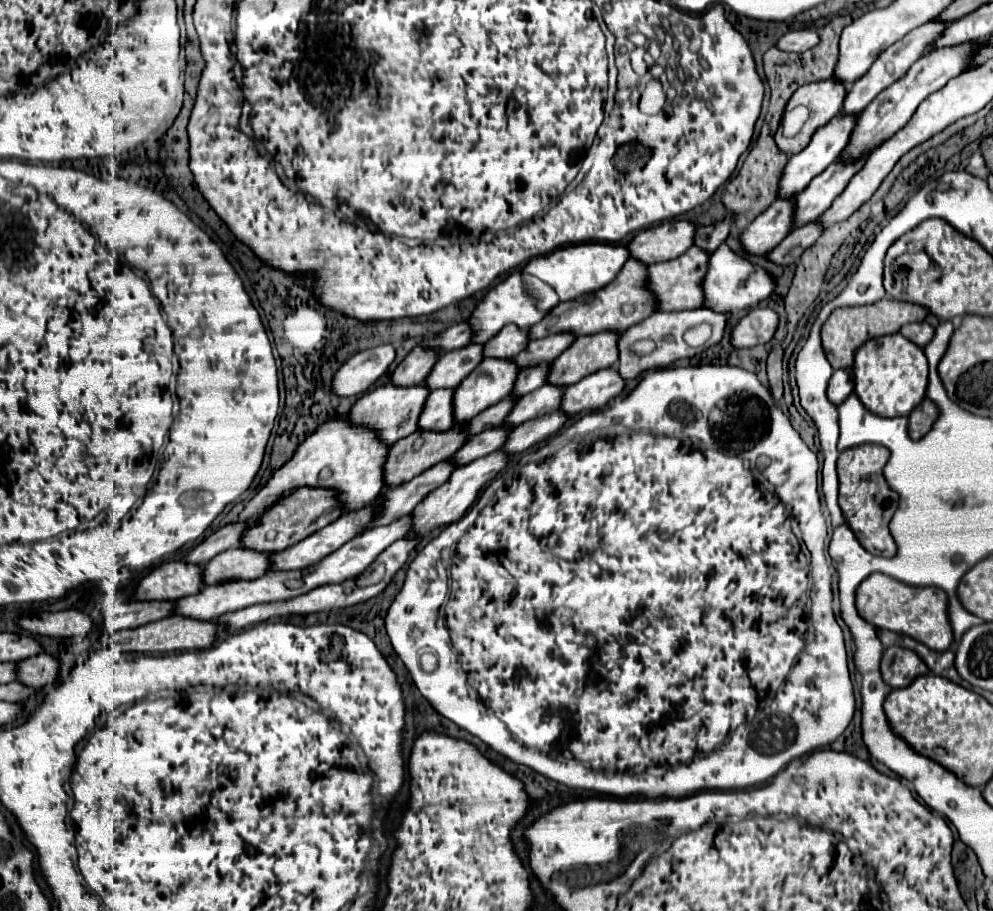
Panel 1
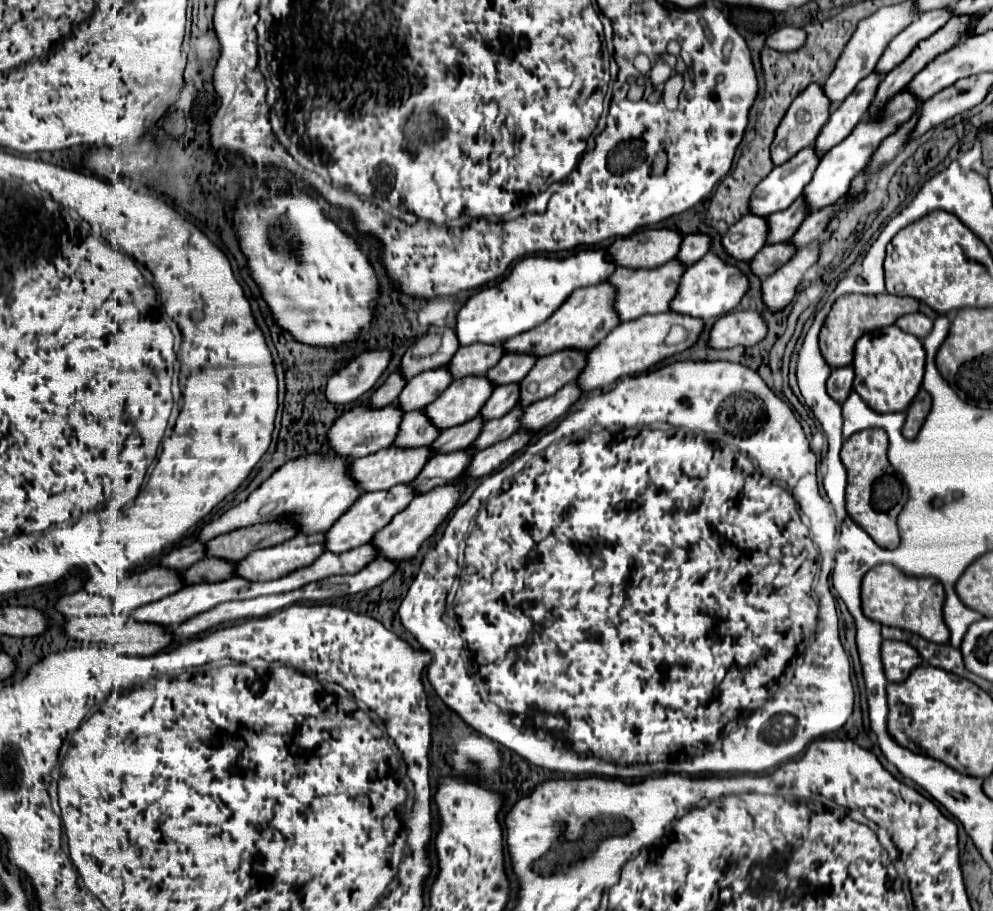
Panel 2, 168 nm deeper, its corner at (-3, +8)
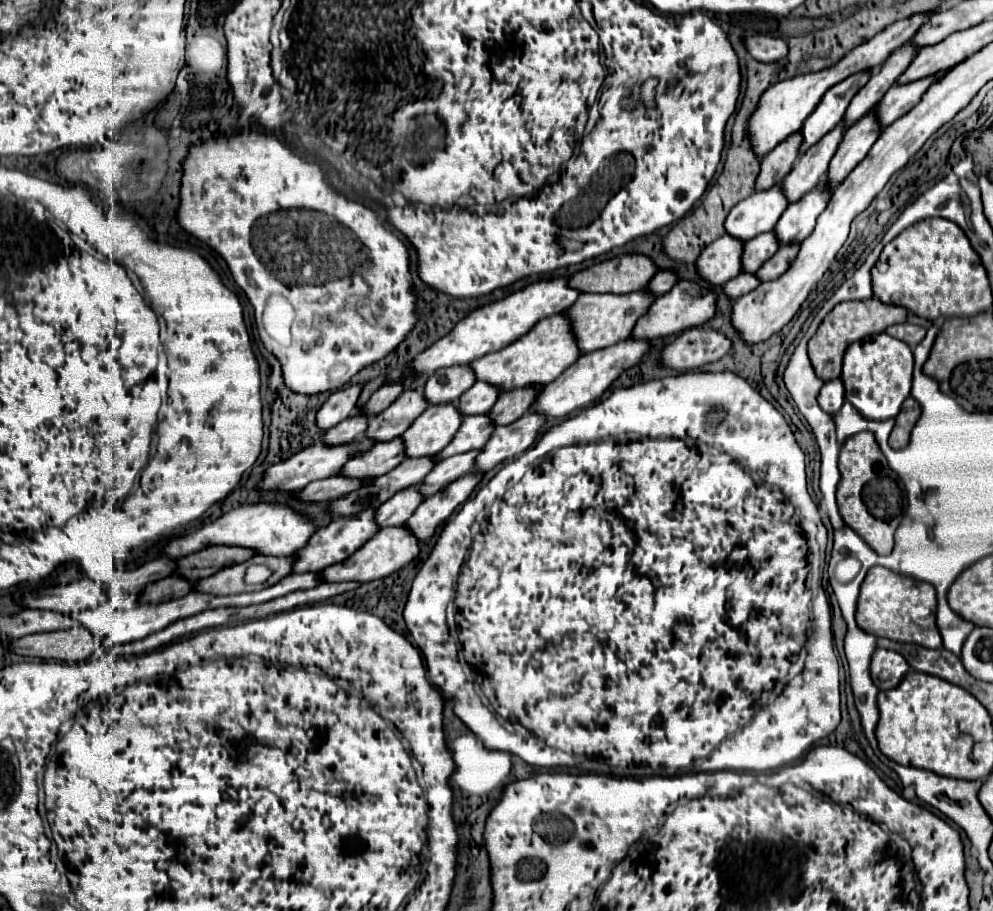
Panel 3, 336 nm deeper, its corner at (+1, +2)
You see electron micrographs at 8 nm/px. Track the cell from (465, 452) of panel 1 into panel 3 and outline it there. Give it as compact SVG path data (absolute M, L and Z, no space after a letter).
M414 488L400 490L400 494L394 494L388 502L384 502L384 506L376 510L374 522L378 524L378 528L404 526L420 502L422 498Z

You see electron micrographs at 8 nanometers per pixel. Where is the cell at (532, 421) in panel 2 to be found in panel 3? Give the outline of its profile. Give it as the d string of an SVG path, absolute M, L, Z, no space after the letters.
M528 412L524 418L516 420L514 426L498 426L492 438L480 450L474 460L474 474L486 474L502 462L510 462L522 452L526 452L538 436L538 428L546 422L544 416Z

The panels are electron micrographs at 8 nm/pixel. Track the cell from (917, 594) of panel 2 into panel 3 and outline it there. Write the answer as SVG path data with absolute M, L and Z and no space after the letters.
M874 566L868 570L860 588L856 608L856 622L864 632L890 638L896 642L918 644L924 648L940 648L942 638L936 628L934 614L936 614L936 592L932 584L892 572L884 566Z

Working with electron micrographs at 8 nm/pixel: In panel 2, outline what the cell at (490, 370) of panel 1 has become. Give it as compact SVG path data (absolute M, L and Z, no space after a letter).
M464 376L454 380L432 404L426 406L426 416L440 430L464 424L480 414L482 406L494 392L492 380L486 376Z

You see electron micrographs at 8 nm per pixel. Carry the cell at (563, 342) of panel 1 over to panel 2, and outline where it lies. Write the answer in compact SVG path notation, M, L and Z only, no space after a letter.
M508 352L502 356L502 360L496 364L496 368L488 370L488 378L500 386L500 384L510 384L510 382L520 382L536 364L538 356L536 354L516 354Z

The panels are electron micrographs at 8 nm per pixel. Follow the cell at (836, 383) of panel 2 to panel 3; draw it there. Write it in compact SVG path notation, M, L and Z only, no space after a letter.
M836 378L832 382L826 382L818 394L818 404L824 412L828 414L836 414L842 404L844 404L844 386L842 382Z

